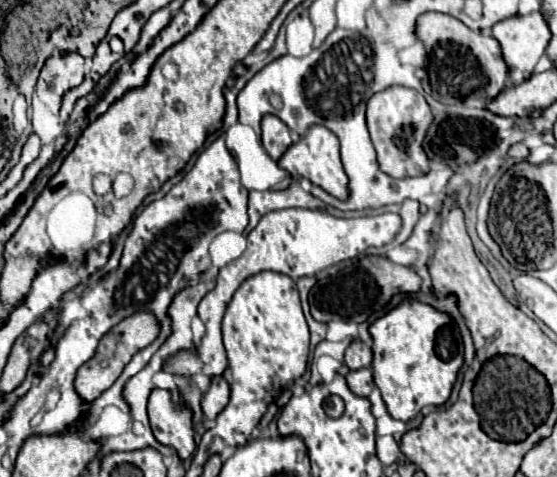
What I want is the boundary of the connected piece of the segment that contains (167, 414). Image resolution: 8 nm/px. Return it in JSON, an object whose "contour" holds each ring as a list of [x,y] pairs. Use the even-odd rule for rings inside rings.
{"contour":[[[155,388],[149,396],[147,412],[157,442],[173,448],[181,460],[191,458],[195,452],[191,410],[177,408],[167,390]]]}

